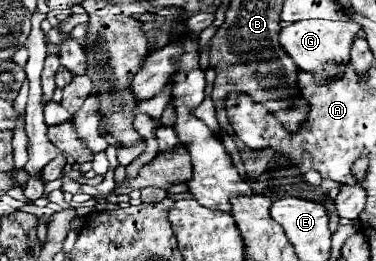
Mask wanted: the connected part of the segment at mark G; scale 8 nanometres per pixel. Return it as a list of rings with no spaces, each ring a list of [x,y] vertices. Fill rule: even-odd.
[[[302,19],[294,21],[280,31],[280,47],[290,55],[290,59],[302,69],[312,75],[330,73],[334,75],[342,67],[350,63],[350,47],[354,37],[360,33],[356,21],[328,21],[328,19]]]

